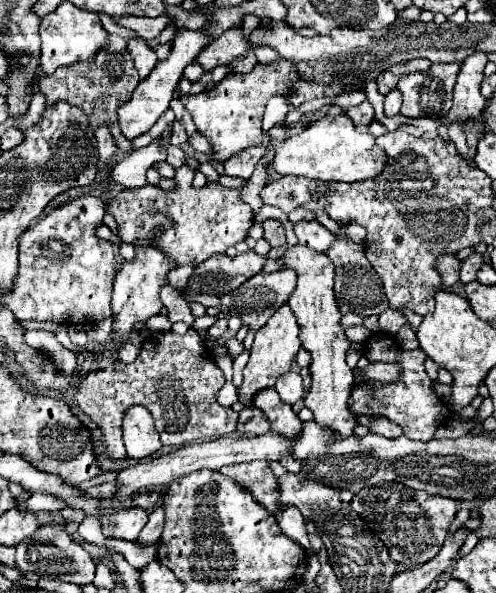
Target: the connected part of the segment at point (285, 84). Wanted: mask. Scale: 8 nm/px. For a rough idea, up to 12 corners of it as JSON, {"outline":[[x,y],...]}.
{"outline":[[285,59],[179,99],[225,163],[261,145],[275,93],[297,107],[339,83],[299,81]]}

